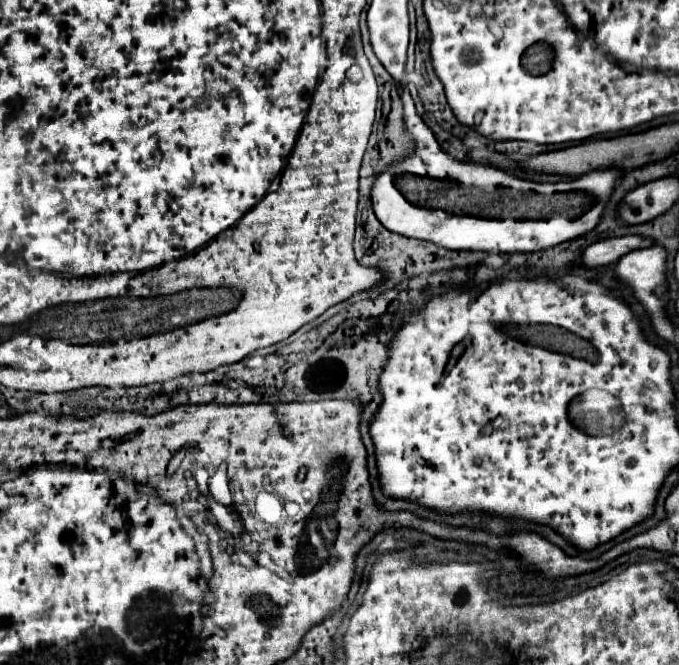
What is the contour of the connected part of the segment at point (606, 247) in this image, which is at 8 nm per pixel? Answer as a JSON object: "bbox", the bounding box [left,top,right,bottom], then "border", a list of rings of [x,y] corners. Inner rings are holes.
{"bbox":[582,235,654,267],"border":[[[626,235],[626,237],[616,237],[616,239],[604,239],[594,245],[590,245],[582,253],[582,265],[586,267],[600,267],[600,265],[610,265],[628,255],[634,249],[650,247],[654,245],[654,239],[642,237],[642,235]]]}

